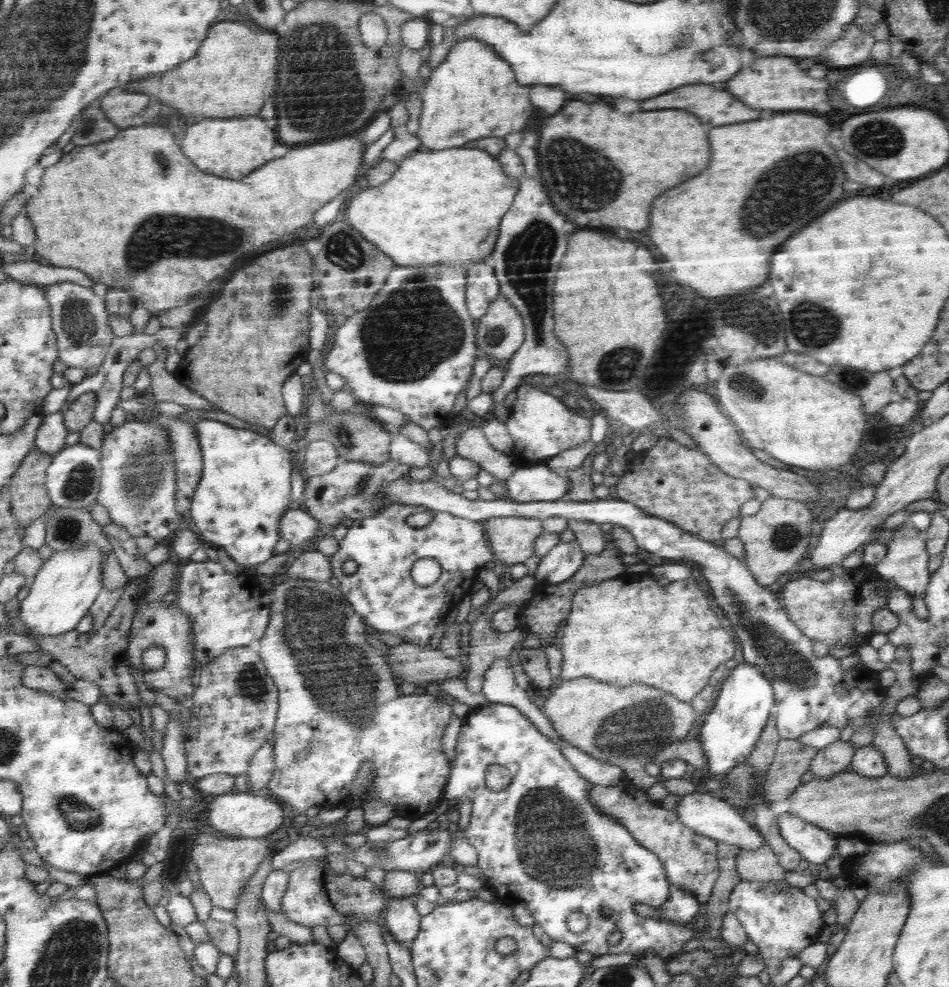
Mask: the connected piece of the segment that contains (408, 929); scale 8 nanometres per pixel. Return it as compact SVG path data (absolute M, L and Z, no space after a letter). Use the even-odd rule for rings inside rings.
M386 897L388 899L382 914L385 926L400 944L408 948L413 946L416 935L420 932L420 914L408 902L408 897Z

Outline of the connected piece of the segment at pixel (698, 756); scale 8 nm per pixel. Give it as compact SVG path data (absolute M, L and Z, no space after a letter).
M699 736L688 740L680 740L678 743L672 743L666 747L666 749L656 753L652 758L652 763L664 763L668 760L682 760L682 762L688 764L689 769L701 770L708 759L706 759L706 753L700 745Z

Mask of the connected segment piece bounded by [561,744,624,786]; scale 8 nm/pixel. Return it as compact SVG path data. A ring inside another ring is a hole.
M566 744L561 748L562 756L572 764L576 772L591 783L600 786L616 786L624 778L623 770L614 764L600 763L584 750Z

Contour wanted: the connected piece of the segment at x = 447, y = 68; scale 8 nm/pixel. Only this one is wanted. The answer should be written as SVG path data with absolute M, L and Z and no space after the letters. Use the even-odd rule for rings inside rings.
M466 39L453 45L444 62L433 69L426 79L426 86L422 87L423 105L419 118L417 138L430 151L454 149L464 147L470 140L479 140L484 136L506 136L512 132L522 131L532 104L528 100L530 86L520 86L514 78L514 72L508 62L504 62L492 45Z

